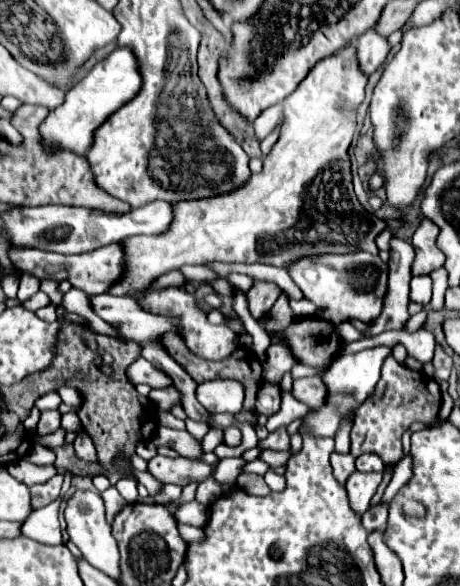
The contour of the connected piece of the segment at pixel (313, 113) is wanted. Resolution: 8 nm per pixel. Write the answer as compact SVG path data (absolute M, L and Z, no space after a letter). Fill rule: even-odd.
M355 43L347 45L343 51L321 59L309 75L299 83L295 93L291 93L285 101L285 121L281 127L279 141L273 145L271 153L263 159L263 171L253 175L241 189L197 201L179 201L173 203L173 223L167 233L157 237L129 237L123 241L125 247L125 277L115 283L109 293L111 295L129 295L133 291L143 291L149 283L181 265L203 265L213 261L225 263L265 263L275 267L285 267L291 261L307 255L323 255L323 253L379 253L375 245L375 237L387 227L383 219L377 219L357 201L351 181L351 161L349 161L349 145L357 127L357 107L365 99L367 75L359 69L359 61L355 55ZM283 233L283 241L273 241L271 237Z

